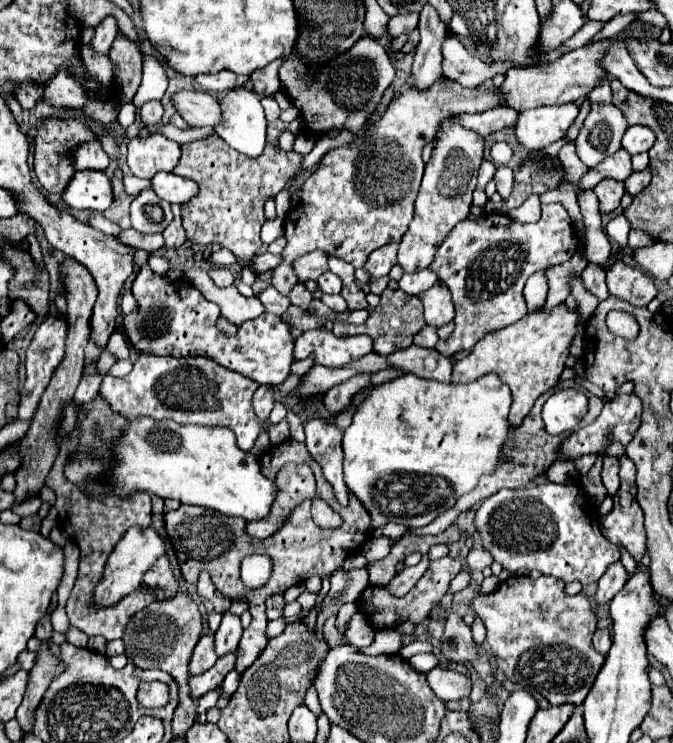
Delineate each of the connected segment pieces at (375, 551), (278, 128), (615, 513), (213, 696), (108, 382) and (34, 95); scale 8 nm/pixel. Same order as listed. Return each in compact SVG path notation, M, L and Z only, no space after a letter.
M385 535L383 537L371 537L365 545L363 545L363 555L369 559L369 561L375 561L375 559L383 559L387 553L389 553L389 541L385 541Z
M281 119L269 123L269 145L265 147L259 159L229 149L217 135L213 135L209 139L181 145L183 155L179 165L175 167L177 175L189 177L199 183L199 195L183 205L183 225L189 241L199 245L217 243L229 249L239 259L239 265L251 269L255 275L259 273L253 269L251 261L263 245L259 237L261 225L265 221L263 205L267 197L283 191L285 185L301 171L303 165L303 157L299 153L279 151L273 147L273 141L277 141L283 129L289 129L297 135L301 131L301 119L295 119L289 125L285 125Z
M615 495L613 499L613 511L601 523L601 531L611 543L621 543L633 555L635 561L641 561L641 557L645 555L643 511L635 499L629 507L623 507L619 503L619 495Z
M213 689L213 691L207 691L205 695L201 695L201 699L199 699L199 707L197 707L197 717L195 717L195 721L205 721L205 711L217 703L219 695L221 695L221 689Z
M141 353L127 377L105 375L101 383L101 397L111 405L113 411L129 417L153 417L173 419L179 425L221 425L229 427L237 435L237 445L249 451L261 431L269 431L271 423L261 423L253 409L253 393L259 383L253 379L229 371L213 363L209 357L161 357L153 353Z
M19 83L15 89L15 97L21 103L23 109L31 111L35 109L35 105L39 103L39 99L43 97L43 85L35 85L35 83Z

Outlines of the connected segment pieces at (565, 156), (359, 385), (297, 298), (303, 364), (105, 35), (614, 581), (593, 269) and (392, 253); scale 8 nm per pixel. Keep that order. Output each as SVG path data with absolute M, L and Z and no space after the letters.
M567 143L567 145L559 151L559 161L561 161L563 169L567 171L567 181L573 183L573 185L577 185L579 179L589 171L589 167L585 167L585 165L581 163L581 159L577 157L573 143Z
M355 375L353 379L341 383L341 385L335 385L331 387L325 397L323 397L323 403L329 411L341 411L345 409L349 403L351 403L351 397L355 393L359 393L363 387L371 385L371 375Z
M297 283L295 285L295 289L291 291L291 295L289 295L289 299L291 299L291 303L293 305L299 305L301 309L309 309L309 303L313 301L313 295L305 289L305 285L303 283Z
M311 355L311 357L307 357L307 359L295 361L295 363L291 365L291 373L297 375L297 377L303 377L303 375L313 367L313 365L315 365L315 363L313 363L313 355Z
M113 15L105 17L97 27L95 27L95 37L91 41L91 45L95 47L95 51L99 53L107 53L111 49L111 43L115 41L119 33L119 27L117 27L117 21Z
M621 561L617 563L611 563L605 571L605 575L599 579L599 589L597 589L597 595L595 595L595 601L597 605L603 605L603 603L609 603L613 599L615 593L619 593L627 581L627 571L623 567Z
M587 263L587 267L585 267L583 273L581 273L581 279L583 279L585 287L587 287L593 295L597 295L601 301L603 301L605 297L609 297L609 291L607 291L607 287L605 287L605 269L603 269L601 265L597 265L597 263Z
M385 245L377 251L373 251L365 263L365 271L369 275L369 281L367 285L371 285L373 279L379 279L379 277L387 277L391 267L397 263L397 245Z

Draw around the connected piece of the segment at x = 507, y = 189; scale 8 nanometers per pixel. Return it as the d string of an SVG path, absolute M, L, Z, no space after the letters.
M499 167L495 173L495 183L497 183L497 191L501 193L503 199L507 199L507 195L511 193L513 187L513 171L509 167Z

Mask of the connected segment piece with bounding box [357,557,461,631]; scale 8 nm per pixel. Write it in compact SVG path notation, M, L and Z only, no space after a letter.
M443 557L439 561L431 561L427 573L417 581L417 585L405 595L405 597L395 597L389 593L387 587L379 587L379 585L369 585L363 595L359 597L357 601L357 607L359 611L367 617L369 625L377 631L381 629L393 629L397 627L401 621L411 621L415 627L419 623L423 623L429 613L433 611L433 607L441 601L441 597L447 593L447 587L449 587L449 581L461 571L461 563L457 559L451 559L451 557Z

